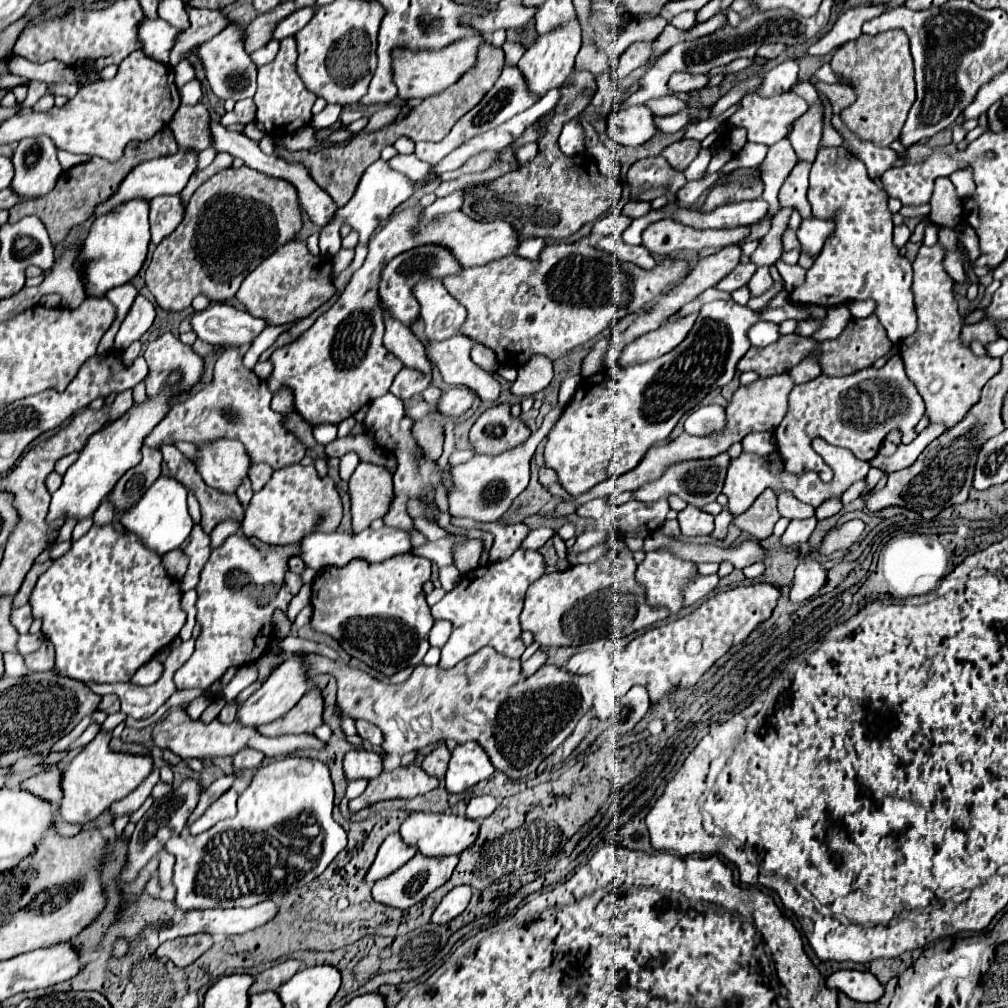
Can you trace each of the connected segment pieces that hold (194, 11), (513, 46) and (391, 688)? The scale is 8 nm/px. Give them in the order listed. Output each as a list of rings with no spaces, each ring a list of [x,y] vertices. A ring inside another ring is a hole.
[[[188,4],[185,10],[190,15],[192,26],[180,32],[180,38],[176,38],[176,46],[172,46],[170,50],[170,66],[176,66],[182,58],[186,58],[192,46],[198,46],[200,42],[208,42],[208,38],[218,34],[222,28],[226,28],[226,18],[218,10],[200,10]]]
[[[504,42],[504,46],[502,46],[502,50],[504,50],[504,54],[506,54],[506,64],[508,66],[516,66],[516,62],[522,58],[522,54],[524,54],[524,46],[520,44],[520,42]]]
[[[490,646],[464,658],[464,662],[458,662],[452,670],[420,664],[402,684],[380,682],[362,670],[348,668],[344,662],[328,660],[320,654],[304,654],[302,662],[306,670],[310,668],[314,674],[330,672],[336,676],[338,706],[344,716],[362,718],[382,732],[380,748],[386,752],[384,769],[390,772],[368,782],[366,790],[350,800],[350,812],[358,812],[382,800],[416,798],[434,790],[438,780],[430,778],[420,766],[398,767],[406,752],[420,750],[434,742],[478,742],[496,770],[520,780],[536,770],[536,766],[572,734],[576,722],[588,712],[594,698],[588,676],[576,676],[552,664],[544,664],[532,676],[524,676],[520,660],[508,660]]]

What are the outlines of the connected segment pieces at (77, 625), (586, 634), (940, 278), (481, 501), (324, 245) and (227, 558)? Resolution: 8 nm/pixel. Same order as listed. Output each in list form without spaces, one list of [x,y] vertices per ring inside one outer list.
[[[112,524],[92,526],[86,536],[38,578],[30,596],[34,618],[42,618],[42,632],[56,648],[56,668],[82,682],[130,682],[140,666],[166,648],[186,622],[180,610],[180,584],[160,564],[160,554],[144,548],[134,534],[118,534]]]
[[[630,550],[618,556],[606,556],[592,564],[576,564],[562,572],[552,572],[536,580],[524,600],[524,610],[520,614],[522,630],[534,634],[534,640],[548,646],[582,646],[610,636],[612,632],[622,632],[624,636],[646,630],[670,614],[668,610],[654,610],[644,600],[644,590],[634,580],[636,562]]]
[[[936,244],[932,248],[922,246],[914,260],[912,294],[918,312],[918,330],[900,342],[900,356],[908,378],[916,384],[926,404],[928,422],[952,428],[980,398],[982,386],[1000,370],[1000,358],[974,356],[968,346],[960,344],[958,334],[964,322],[958,314],[952,294],[954,284],[942,266],[942,258],[944,250]]]
[[[560,405],[552,409],[544,418],[540,428],[531,434],[528,440],[518,446],[516,450],[508,450],[508,452],[502,452],[498,456],[476,454],[468,462],[454,466],[452,468],[454,488],[452,488],[450,496],[448,496],[450,514],[480,520],[480,522],[498,522],[504,516],[504,512],[512,506],[514,498],[528,486],[530,458],[534,455],[537,445],[549,434],[560,418],[563,412],[562,409],[564,408]]]
[[[376,160],[372,166],[368,166],[368,170],[364,170],[364,174],[362,174],[362,178],[360,178],[360,182],[358,182],[358,188],[356,188],[354,196],[350,198],[350,202],[348,202],[346,206],[338,208],[338,210],[336,210],[336,218],[332,218],[332,222],[328,222],[328,226],[322,228],[322,232],[320,232],[320,252],[322,252],[322,256],[326,256],[326,258],[332,258],[332,256],[338,252],[338,248],[340,248],[340,228],[342,228],[344,224],[352,226],[352,228],[360,234],[358,242],[359,249],[357,249],[357,257],[355,257],[353,269],[346,269],[345,273],[340,273],[334,281],[334,286],[339,292],[339,295],[344,291],[353,273],[364,263],[368,254],[368,245],[372,232],[374,232],[382,222],[386,222],[386,220],[390,218],[390,214],[396,210],[396,206],[400,206],[402,202],[406,202],[406,200],[412,196],[412,192],[414,192],[412,180],[408,180],[404,174],[398,174],[396,170],[392,170],[392,168],[388,166],[388,162]]]
[[[238,534],[212,550],[196,586],[196,622],[200,624],[200,636],[196,638],[196,650],[190,660],[174,674],[178,690],[208,688],[230,666],[250,664],[266,652],[272,640],[272,612],[276,608],[286,610],[292,598],[284,586],[284,572],[288,568],[288,556],[296,554],[298,544],[276,546],[274,550],[262,552]]]

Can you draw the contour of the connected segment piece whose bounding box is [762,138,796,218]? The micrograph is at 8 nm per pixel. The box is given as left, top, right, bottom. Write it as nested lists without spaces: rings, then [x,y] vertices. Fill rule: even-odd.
[[[786,138],[776,142],[768,150],[766,160],[762,162],[762,174],[764,174],[764,194],[762,194],[762,198],[770,204],[768,214],[772,214],[772,218],[782,210],[778,194],[780,194],[780,188],[782,188],[786,176],[794,168],[794,164],[796,164],[796,154],[794,154],[794,150],[792,150],[792,146]]]

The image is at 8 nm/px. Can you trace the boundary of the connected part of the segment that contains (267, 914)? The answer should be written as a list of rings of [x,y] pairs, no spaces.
[[[272,900],[260,902],[250,908],[226,908],[226,910],[190,910],[182,916],[182,920],[174,920],[174,926],[159,933],[160,943],[174,940],[178,936],[192,934],[242,934],[254,930],[278,914],[278,904]]]

